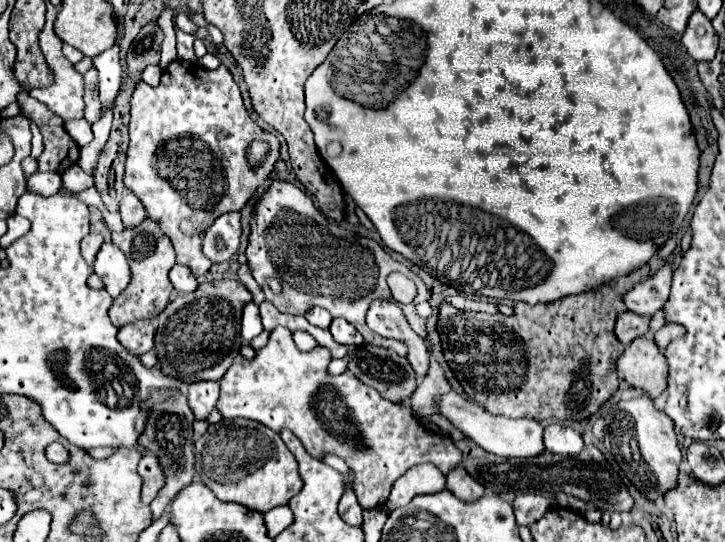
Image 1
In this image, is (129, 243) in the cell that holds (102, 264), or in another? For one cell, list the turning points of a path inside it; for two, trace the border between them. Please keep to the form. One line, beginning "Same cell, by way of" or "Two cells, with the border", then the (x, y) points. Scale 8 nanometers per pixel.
Two cells, with the border (112, 241), (113, 244), (116, 244), (125, 253), (132, 272), (132, 280), (128, 288), (125, 288), (125, 291), (121, 292), (114, 299)

